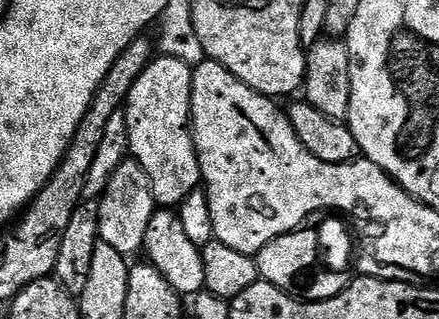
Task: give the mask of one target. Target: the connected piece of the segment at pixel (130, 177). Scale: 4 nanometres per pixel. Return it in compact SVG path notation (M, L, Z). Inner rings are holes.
M133 158L122 162L120 168L115 170L109 178L98 202L98 234L99 239L111 245L121 254L132 256L135 251L142 250L144 235L147 232L148 223L154 215L156 203L151 188L151 180L144 168Z

